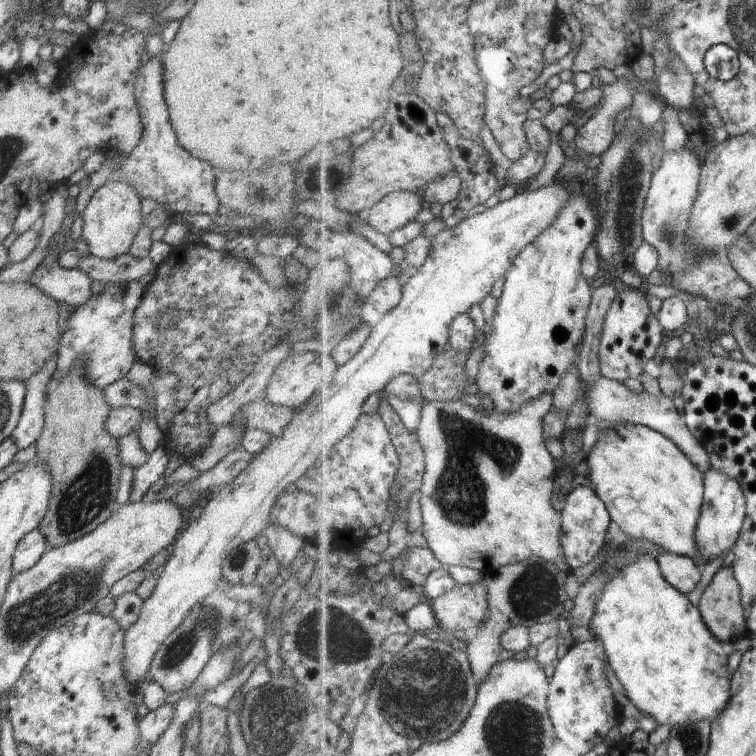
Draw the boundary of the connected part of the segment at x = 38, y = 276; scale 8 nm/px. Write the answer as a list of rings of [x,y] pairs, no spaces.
[[[58,256],[42,260],[31,276],[28,284],[36,286],[40,292],[48,294],[57,302],[63,302],[69,307],[78,308],[86,304],[92,296],[92,280],[80,269],[66,269],[58,264]]]

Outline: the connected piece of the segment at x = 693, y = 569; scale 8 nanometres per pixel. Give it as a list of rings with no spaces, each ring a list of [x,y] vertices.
[[[666,551],[662,552],[659,562],[667,580],[671,581],[676,588],[687,595],[702,580],[702,568],[700,570],[700,565],[695,560],[692,560],[692,557]]]

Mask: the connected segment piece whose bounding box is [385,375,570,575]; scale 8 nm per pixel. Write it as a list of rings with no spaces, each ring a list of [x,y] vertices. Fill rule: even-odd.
[[[402,375],[396,376],[396,380],[392,380],[392,384],[388,384],[388,388],[385,390],[388,395],[396,395],[400,398],[420,398],[424,402],[424,411],[422,416],[422,422],[420,425],[419,439],[425,448],[427,453],[427,474],[425,475],[423,487],[421,488],[421,509],[423,513],[423,523],[421,532],[425,535],[428,541],[429,547],[432,552],[438,556],[440,562],[444,562],[449,566],[466,566],[480,570],[480,572],[489,575],[490,573],[496,573],[502,567],[507,567],[510,564],[516,564],[516,562],[522,562],[522,560],[530,560],[534,556],[540,556],[548,562],[556,562],[562,570],[569,570],[568,560],[566,560],[566,554],[564,554],[563,547],[563,513],[556,510],[555,505],[555,491],[556,482],[560,474],[560,462],[556,458],[552,457],[548,446],[546,446],[547,436],[545,435],[545,428],[548,418],[548,413],[552,412],[552,408],[555,407],[554,400],[555,395],[542,396],[540,400],[528,404],[528,408],[522,408],[518,412],[511,412],[510,414],[504,414],[504,412],[485,412],[473,407],[470,404],[466,404],[462,398],[456,401],[444,401],[444,400],[430,400],[424,396],[424,390],[420,386],[420,380],[414,375]]]

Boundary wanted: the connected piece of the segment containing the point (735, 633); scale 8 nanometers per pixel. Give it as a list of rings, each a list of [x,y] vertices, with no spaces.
[[[723,566],[715,574],[712,582],[706,588],[699,603],[704,614],[704,620],[711,625],[712,632],[724,642],[736,642],[752,634],[748,627],[749,609],[744,606],[744,588],[740,586],[734,566]]]

